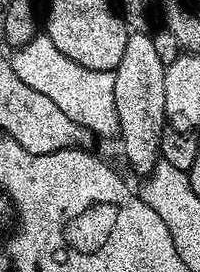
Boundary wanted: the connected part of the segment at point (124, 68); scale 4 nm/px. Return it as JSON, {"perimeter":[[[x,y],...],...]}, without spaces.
{"perimeter":[[[130,32],[119,67],[114,73],[115,109],[120,125],[119,141],[122,141],[123,151],[138,176],[144,177],[154,169],[154,163],[159,159],[162,131],[167,127],[163,84],[165,65],[160,62],[155,43],[148,32]]]}

